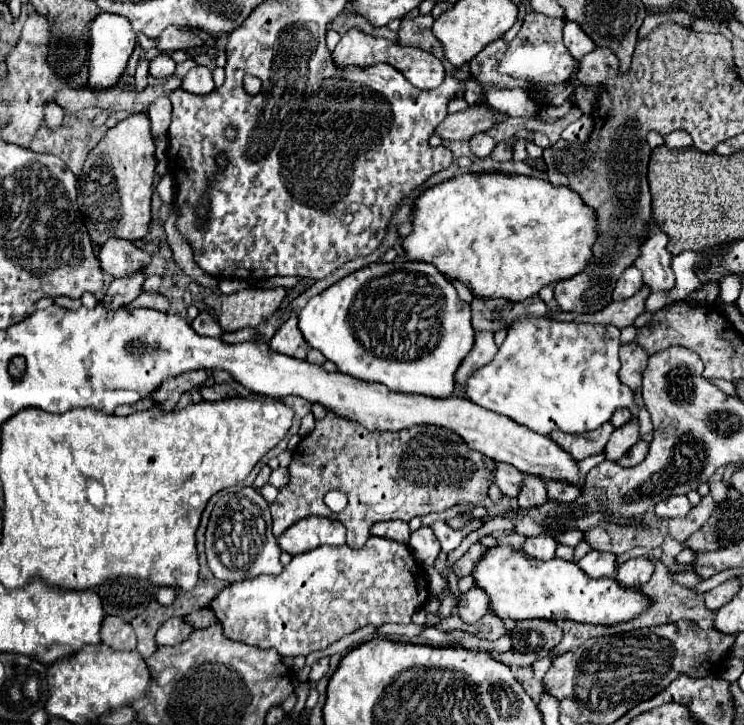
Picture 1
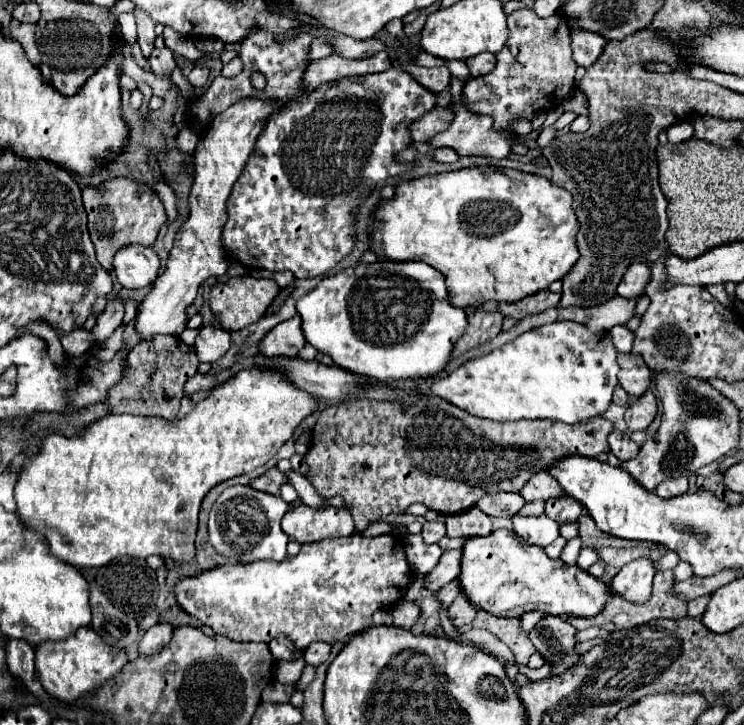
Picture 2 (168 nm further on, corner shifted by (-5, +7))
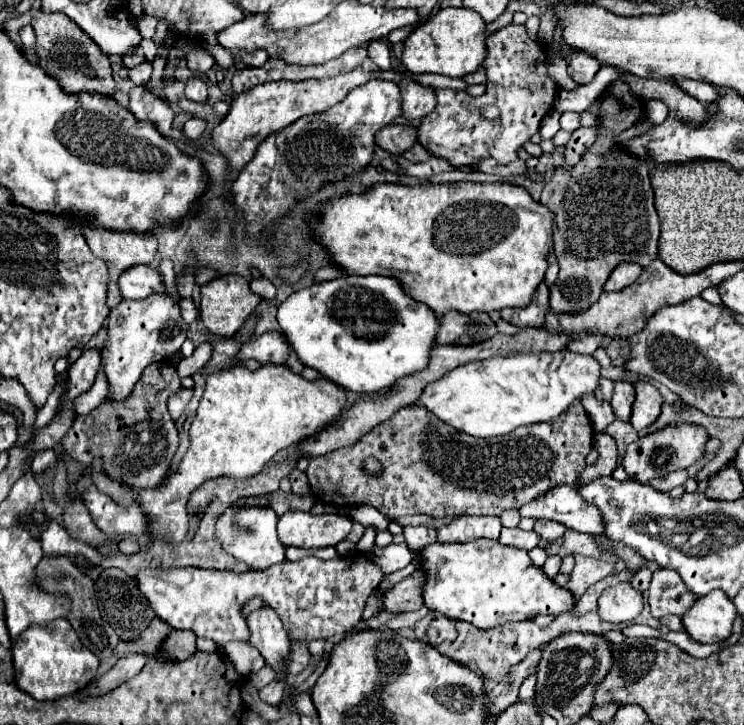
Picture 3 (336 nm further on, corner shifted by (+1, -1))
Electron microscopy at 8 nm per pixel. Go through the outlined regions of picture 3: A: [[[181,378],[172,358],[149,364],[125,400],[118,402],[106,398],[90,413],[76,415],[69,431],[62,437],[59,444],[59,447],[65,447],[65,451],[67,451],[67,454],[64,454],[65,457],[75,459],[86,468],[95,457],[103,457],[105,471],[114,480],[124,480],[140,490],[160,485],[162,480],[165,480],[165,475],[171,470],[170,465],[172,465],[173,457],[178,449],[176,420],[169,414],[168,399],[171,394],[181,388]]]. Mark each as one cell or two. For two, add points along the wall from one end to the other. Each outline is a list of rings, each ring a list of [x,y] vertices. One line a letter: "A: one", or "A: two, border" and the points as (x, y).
A: one

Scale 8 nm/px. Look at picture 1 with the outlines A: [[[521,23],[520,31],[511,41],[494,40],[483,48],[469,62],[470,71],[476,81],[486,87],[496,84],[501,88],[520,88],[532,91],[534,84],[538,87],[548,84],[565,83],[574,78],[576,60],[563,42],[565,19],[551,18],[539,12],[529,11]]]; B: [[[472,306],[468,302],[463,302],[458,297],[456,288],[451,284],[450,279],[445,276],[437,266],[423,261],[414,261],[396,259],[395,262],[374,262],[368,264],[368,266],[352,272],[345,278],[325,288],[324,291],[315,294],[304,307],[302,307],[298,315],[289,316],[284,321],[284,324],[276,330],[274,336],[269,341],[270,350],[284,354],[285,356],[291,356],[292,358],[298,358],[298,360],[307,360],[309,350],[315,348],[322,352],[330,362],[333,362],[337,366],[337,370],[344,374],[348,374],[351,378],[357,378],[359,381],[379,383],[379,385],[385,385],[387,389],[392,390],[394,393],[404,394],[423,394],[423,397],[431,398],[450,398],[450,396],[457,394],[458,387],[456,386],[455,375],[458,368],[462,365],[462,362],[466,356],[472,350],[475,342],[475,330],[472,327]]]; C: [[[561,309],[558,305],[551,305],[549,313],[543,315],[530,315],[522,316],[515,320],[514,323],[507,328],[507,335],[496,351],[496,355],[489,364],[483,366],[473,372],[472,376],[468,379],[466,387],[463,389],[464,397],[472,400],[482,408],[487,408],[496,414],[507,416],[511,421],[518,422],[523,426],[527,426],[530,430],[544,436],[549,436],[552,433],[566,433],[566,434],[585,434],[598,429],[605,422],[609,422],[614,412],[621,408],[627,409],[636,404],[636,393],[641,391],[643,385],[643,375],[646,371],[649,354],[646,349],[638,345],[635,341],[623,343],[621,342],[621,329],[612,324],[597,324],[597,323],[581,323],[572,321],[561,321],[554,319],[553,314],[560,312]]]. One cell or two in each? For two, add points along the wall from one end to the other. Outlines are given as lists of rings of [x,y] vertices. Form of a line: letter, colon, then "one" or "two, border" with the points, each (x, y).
A: one
B: two, border (298, 315), (299, 330), (310, 347)
C: two, border (623, 343), (618, 352), (620, 363), (618, 375), (628, 386), (636, 391)

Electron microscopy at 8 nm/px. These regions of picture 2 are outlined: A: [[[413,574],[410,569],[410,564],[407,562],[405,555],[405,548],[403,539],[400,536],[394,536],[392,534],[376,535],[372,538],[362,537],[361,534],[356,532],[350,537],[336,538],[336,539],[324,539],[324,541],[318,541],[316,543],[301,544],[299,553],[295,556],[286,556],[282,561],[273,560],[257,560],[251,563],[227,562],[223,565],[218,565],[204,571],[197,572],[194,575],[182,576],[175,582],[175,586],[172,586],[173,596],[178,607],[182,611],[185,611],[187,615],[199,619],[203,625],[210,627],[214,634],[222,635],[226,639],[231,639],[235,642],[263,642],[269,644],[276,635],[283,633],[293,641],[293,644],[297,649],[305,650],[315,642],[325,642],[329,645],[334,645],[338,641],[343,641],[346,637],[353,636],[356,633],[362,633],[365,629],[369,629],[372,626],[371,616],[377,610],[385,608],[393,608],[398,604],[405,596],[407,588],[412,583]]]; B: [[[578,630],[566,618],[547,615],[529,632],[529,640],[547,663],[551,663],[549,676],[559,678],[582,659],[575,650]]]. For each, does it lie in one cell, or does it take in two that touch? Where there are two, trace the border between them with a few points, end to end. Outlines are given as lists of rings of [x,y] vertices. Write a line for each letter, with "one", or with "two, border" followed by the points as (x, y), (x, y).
A: one
B: one

